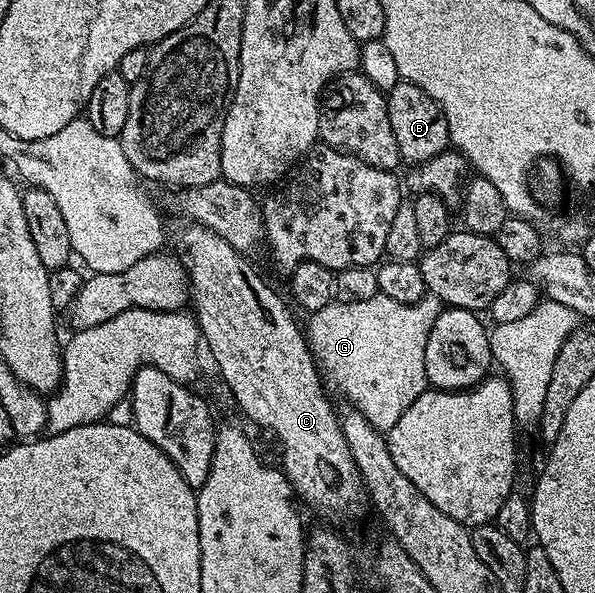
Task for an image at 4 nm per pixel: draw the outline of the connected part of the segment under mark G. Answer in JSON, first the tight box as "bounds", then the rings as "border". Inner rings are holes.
{"bounds":[307,292,443,431],"border":[[[377,292],[371,299],[363,299],[363,303],[334,304],[315,311],[308,318],[307,340],[320,372],[346,397],[348,404],[358,409],[371,423],[371,427],[388,431],[399,423],[399,415],[419,399],[427,388],[425,380],[425,348],[431,327],[441,313],[443,302],[435,294],[426,292],[425,296],[413,305],[397,303],[387,295]]]}

